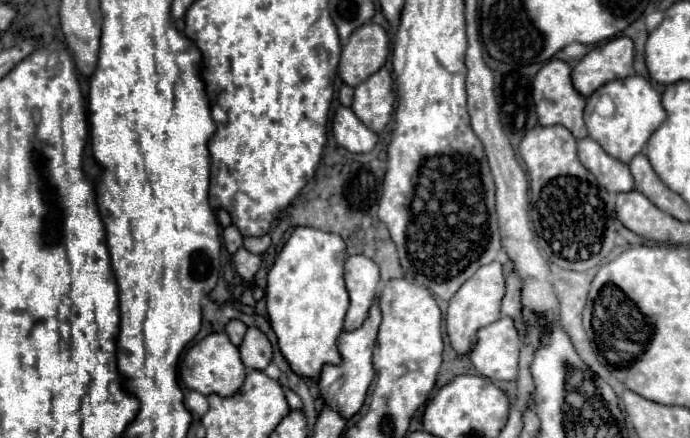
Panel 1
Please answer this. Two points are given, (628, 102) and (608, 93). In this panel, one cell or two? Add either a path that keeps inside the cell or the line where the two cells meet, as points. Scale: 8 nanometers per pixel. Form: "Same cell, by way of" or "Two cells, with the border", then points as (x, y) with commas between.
Same cell, by way of (620, 91)

